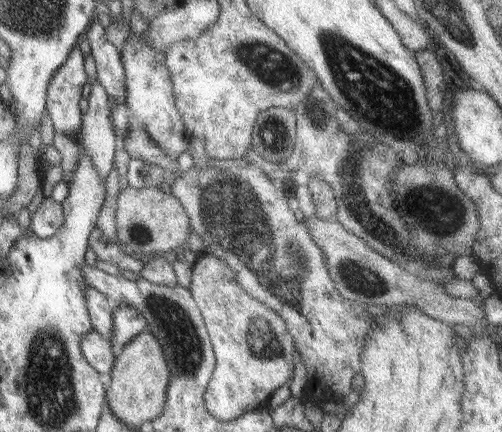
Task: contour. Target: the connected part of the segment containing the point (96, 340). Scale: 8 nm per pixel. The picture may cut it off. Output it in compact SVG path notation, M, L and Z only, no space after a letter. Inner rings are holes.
M95 329L88 332L80 340L80 349L85 360L99 374L107 374L114 365L115 347L111 345L111 341L103 338Z

